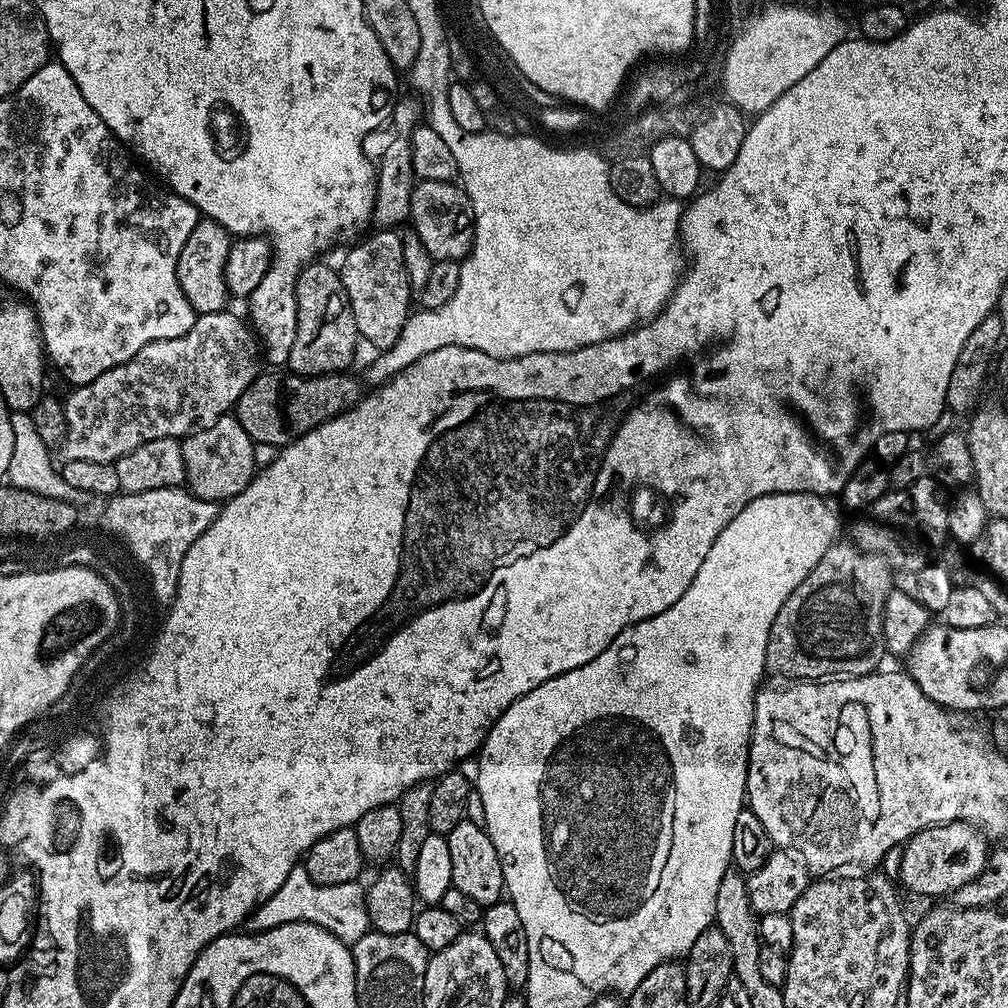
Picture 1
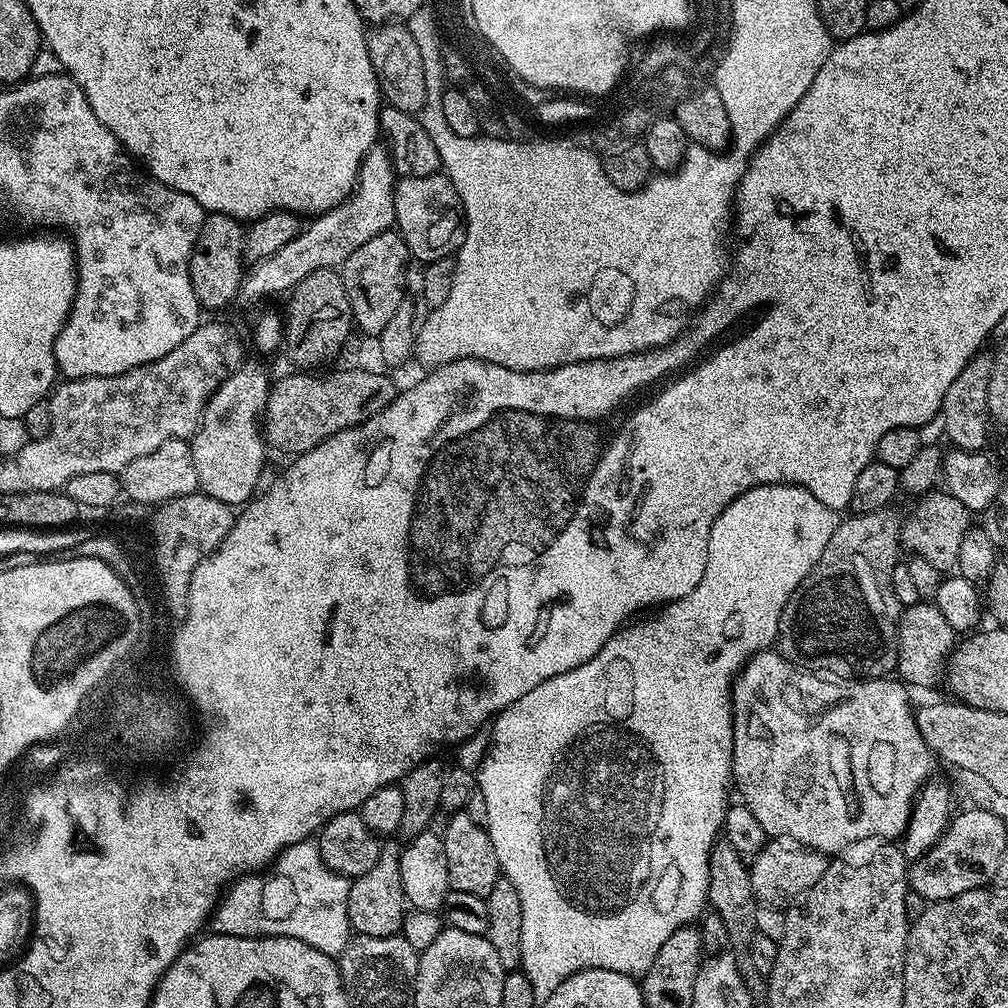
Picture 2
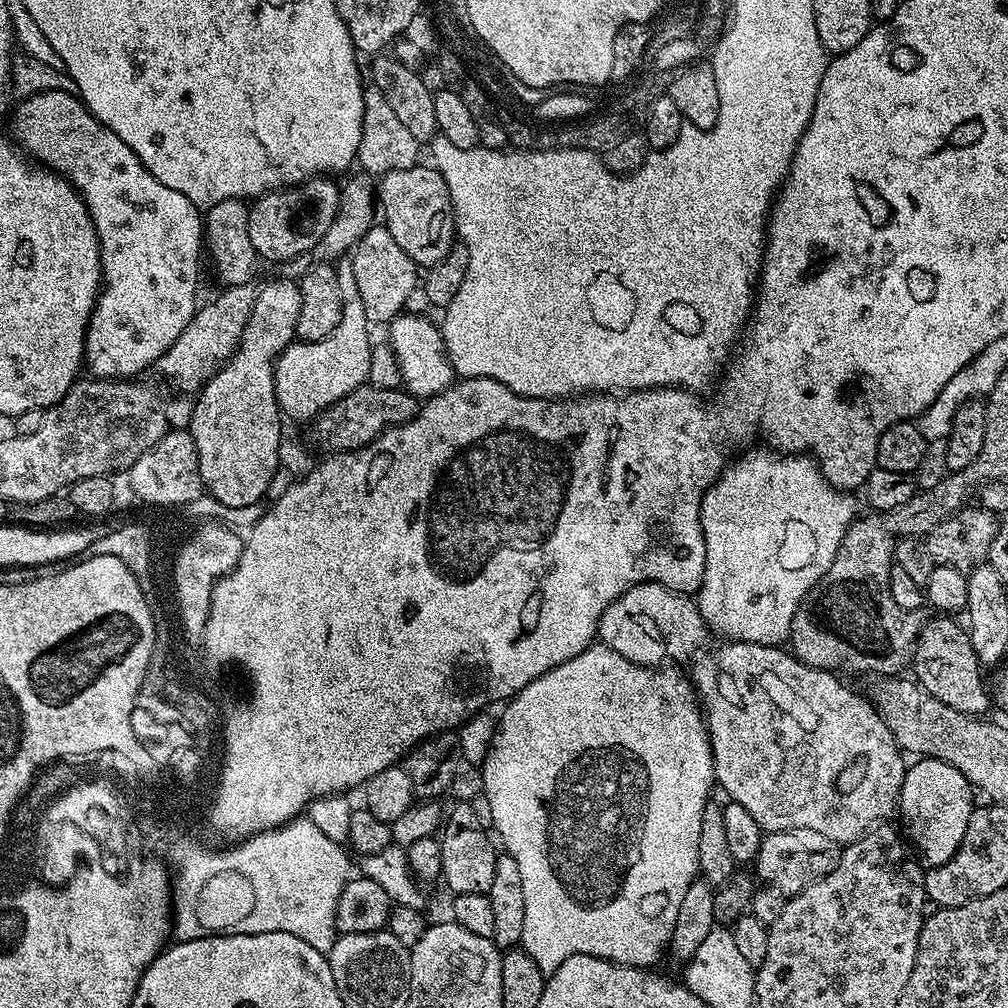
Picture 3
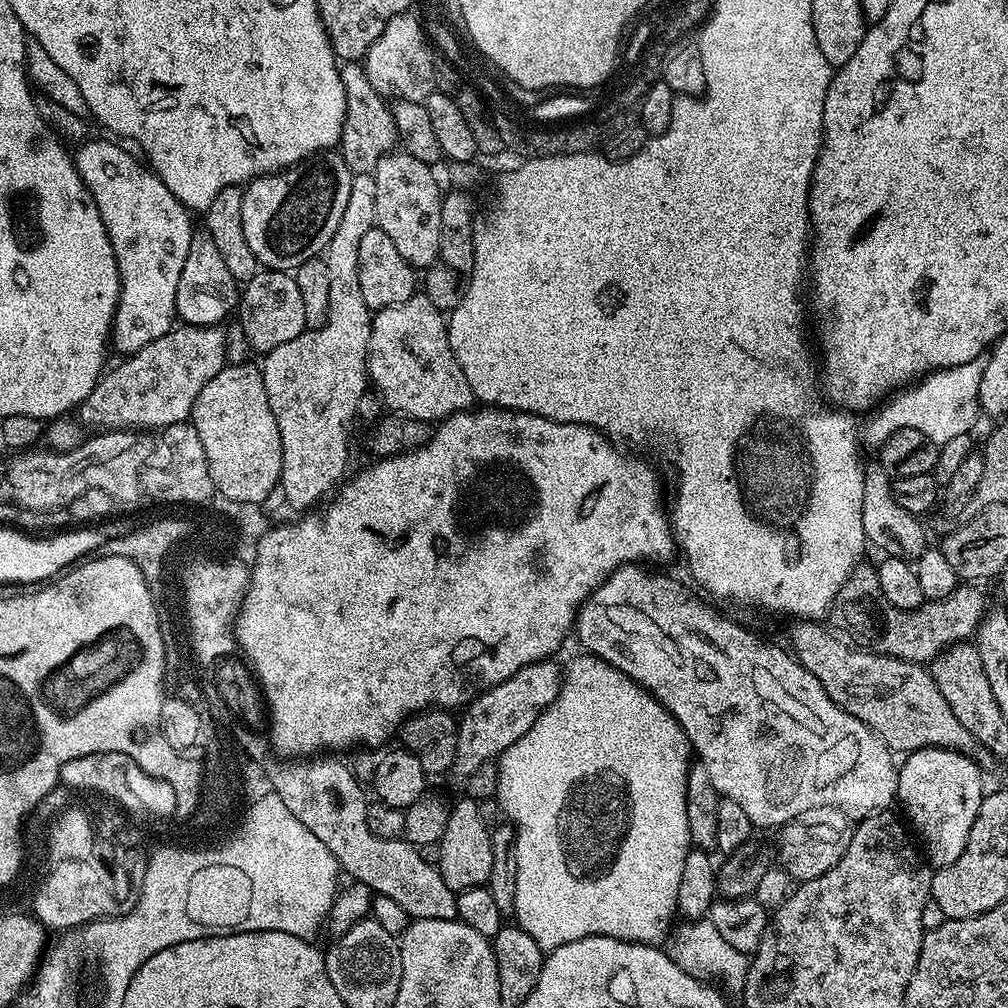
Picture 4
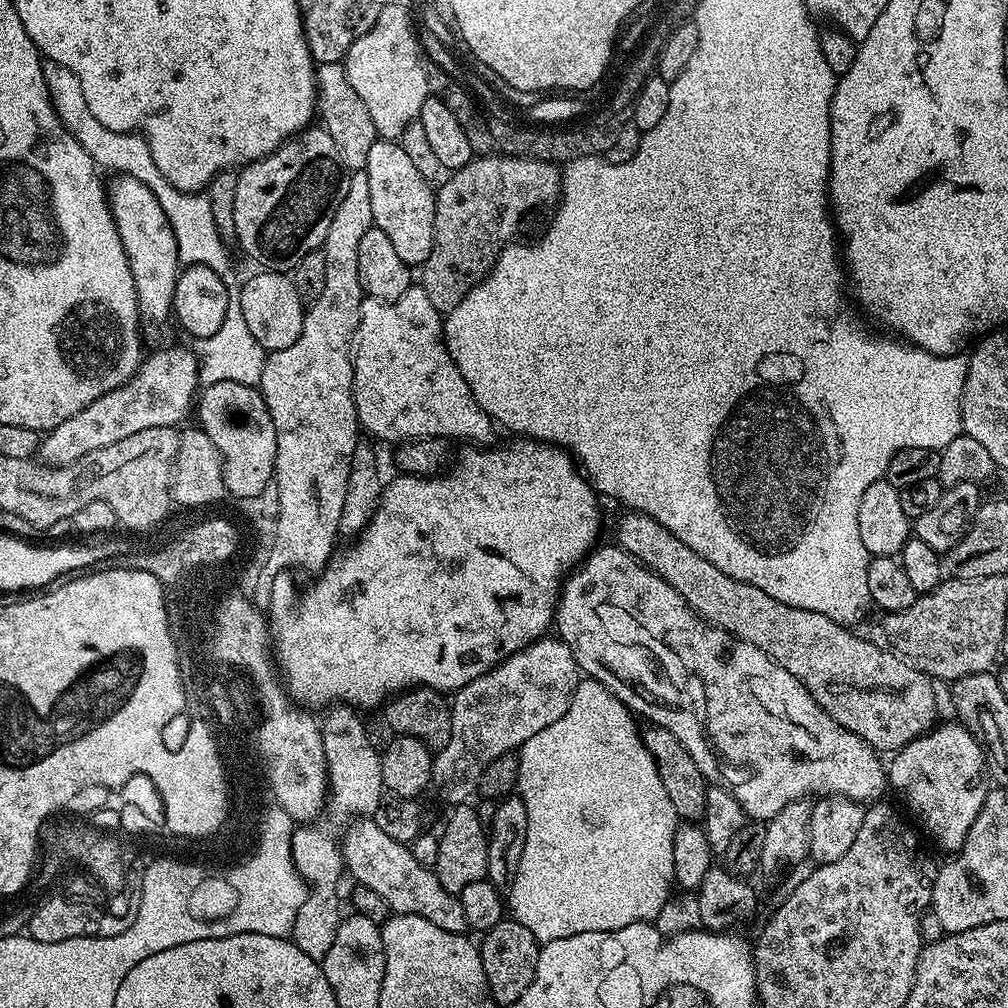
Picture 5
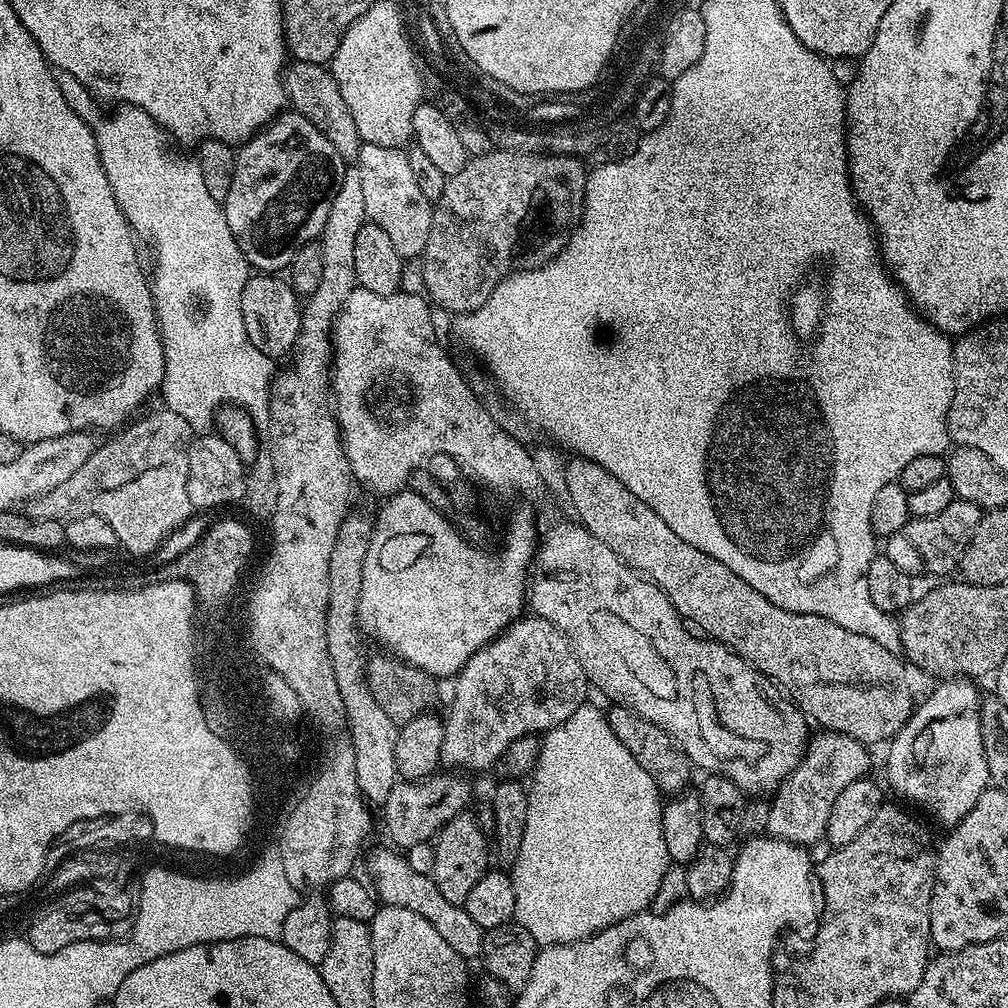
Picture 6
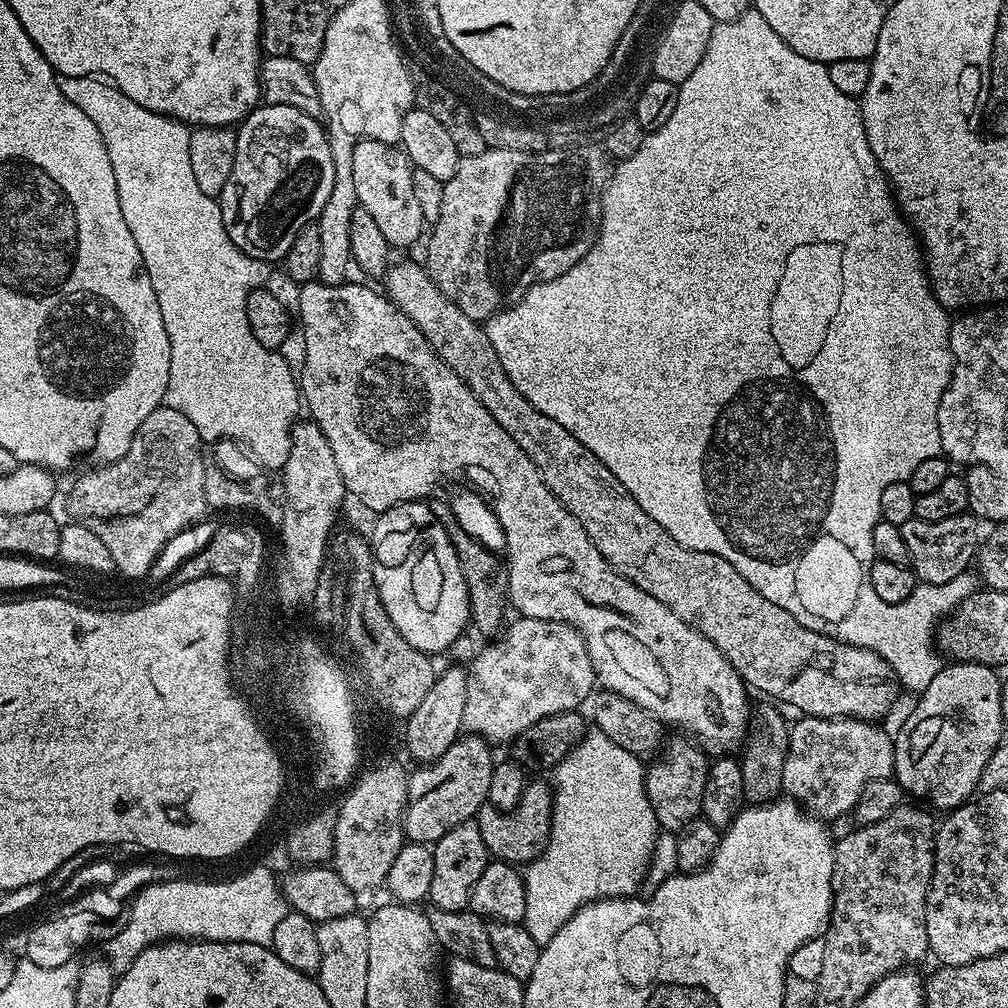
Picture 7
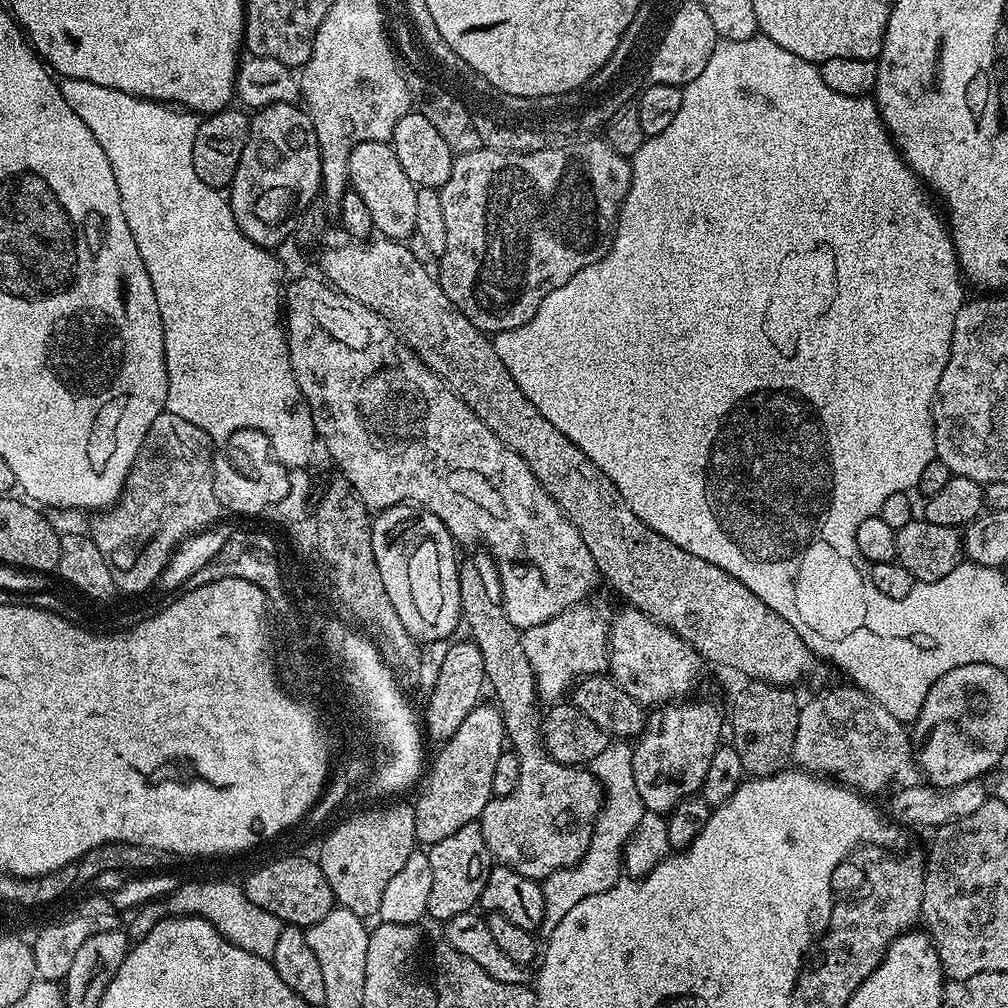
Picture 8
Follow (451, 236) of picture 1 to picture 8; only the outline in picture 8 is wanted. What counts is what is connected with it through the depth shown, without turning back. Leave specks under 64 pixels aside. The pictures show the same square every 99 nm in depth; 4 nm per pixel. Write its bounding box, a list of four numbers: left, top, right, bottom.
[348,141,416,241]

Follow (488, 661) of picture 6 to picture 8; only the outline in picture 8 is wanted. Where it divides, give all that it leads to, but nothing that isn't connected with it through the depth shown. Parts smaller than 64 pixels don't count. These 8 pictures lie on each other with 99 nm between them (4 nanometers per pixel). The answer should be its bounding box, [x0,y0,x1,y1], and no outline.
[523,603,610,701]

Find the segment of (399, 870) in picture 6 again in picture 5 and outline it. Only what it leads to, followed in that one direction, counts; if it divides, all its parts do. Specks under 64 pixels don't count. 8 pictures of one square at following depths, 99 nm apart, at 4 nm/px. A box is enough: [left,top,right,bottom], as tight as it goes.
[342,818,469,934]

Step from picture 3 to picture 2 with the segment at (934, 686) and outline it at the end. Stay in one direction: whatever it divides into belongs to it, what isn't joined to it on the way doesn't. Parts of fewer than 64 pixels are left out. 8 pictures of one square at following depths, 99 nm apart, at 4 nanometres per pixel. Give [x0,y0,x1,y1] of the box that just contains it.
[895,602,958,688]

